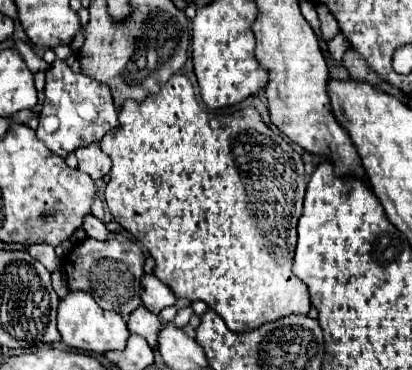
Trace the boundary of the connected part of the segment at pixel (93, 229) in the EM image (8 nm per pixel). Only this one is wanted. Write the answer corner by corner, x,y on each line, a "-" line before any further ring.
86,215
86,217
84,217
84,225
82,225
82,229
86,231
88,237
92,237
92,239
100,239
100,241
108,235
108,229
104,227
104,223
102,223
100,219
96,219
94,215

